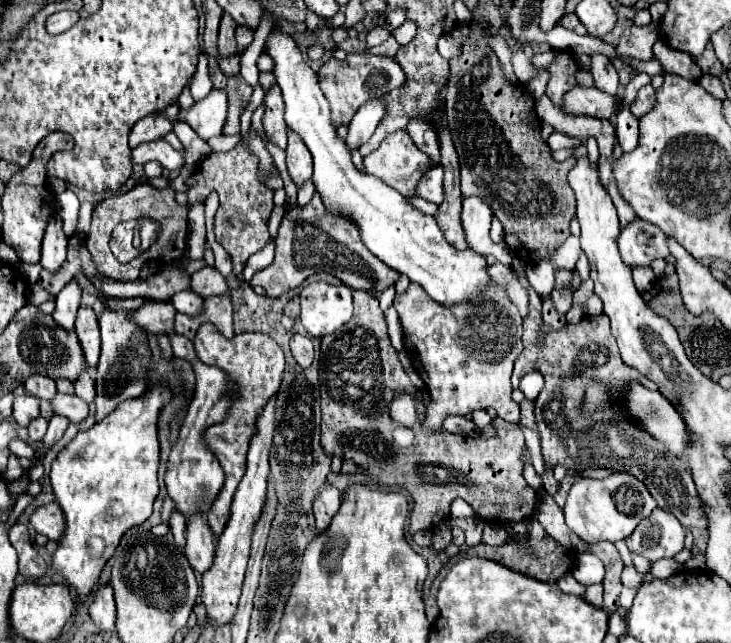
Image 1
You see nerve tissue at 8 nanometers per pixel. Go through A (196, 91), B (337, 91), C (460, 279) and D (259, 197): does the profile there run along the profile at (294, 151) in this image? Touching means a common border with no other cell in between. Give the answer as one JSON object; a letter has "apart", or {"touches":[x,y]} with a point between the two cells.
{"A":"apart","B":"apart","C":{"touches":[307,149]},"D":"apart"}

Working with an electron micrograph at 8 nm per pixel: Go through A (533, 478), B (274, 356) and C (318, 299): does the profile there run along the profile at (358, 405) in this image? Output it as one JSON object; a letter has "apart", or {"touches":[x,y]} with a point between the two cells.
{"A":{"touches":[527,481]},"B":"apart","C":{"touches":[348,321]}}

